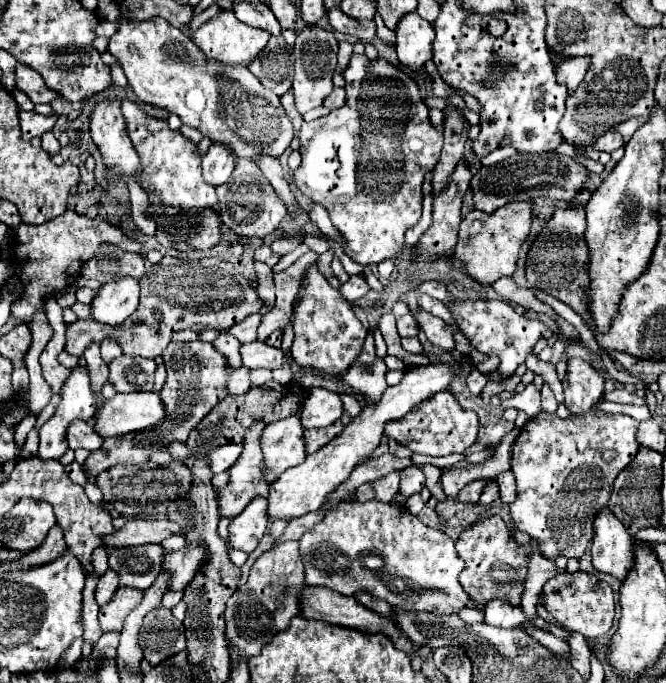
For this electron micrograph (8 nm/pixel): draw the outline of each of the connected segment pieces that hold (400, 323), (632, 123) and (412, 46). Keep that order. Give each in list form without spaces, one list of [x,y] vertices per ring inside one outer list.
[[[411,314],[403,316],[397,320],[397,330],[399,330],[399,336],[401,338],[407,338],[407,336],[417,336],[419,334],[419,326],[415,322],[415,318]]]
[[[629,118],[627,122],[621,122],[621,124],[615,124],[609,132],[619,132],[623,136],[623,144],[629,142],[629,138],[633,136],[633,132],[637,130],[637,120],[647,120],[647,118]]]
[[[417,12],[405,14],[395,30],[397,36],[397,56],[399,62],[411,70],[421,70],[423,64],[431,58],[431,44],[435,38],[433,26],[423,20]]]

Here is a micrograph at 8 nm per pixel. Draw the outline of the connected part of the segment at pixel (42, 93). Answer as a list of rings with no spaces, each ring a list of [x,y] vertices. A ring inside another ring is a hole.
[[[17,62],[15,66],[15,86],[25,92],[33,104],[41,104],[41,102],[51,102],[53,98],[57,98],[57,94],[53,90],[49,90],[41,78],[41,74],[33,72],[33,68]]]

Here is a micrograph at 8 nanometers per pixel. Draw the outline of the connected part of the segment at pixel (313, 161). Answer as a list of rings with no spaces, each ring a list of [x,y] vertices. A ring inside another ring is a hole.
[[[351,54],[343,78],[347,82],[345,104],[323,118],[301,126],[299,140],[303,162],[293,178],[305,198],[325,206],[333,226],[347,238],[349,258],[367,266],[393,258],[403,248],[405,230],[419,222],[423,202],[421,184],[425,174],[437,164],[443,136],[431,124],[429,108],[423,104],[417,82],[387,58],[379,56],[371,60],[365,54]]]

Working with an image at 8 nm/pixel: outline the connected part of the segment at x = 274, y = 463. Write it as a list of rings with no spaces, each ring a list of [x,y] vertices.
[[[301,412],[269,424],[261,434],[261,448],[269,484],[277,478],[277,474],[283,474],[287,468],[301,464],[307,458]]]

